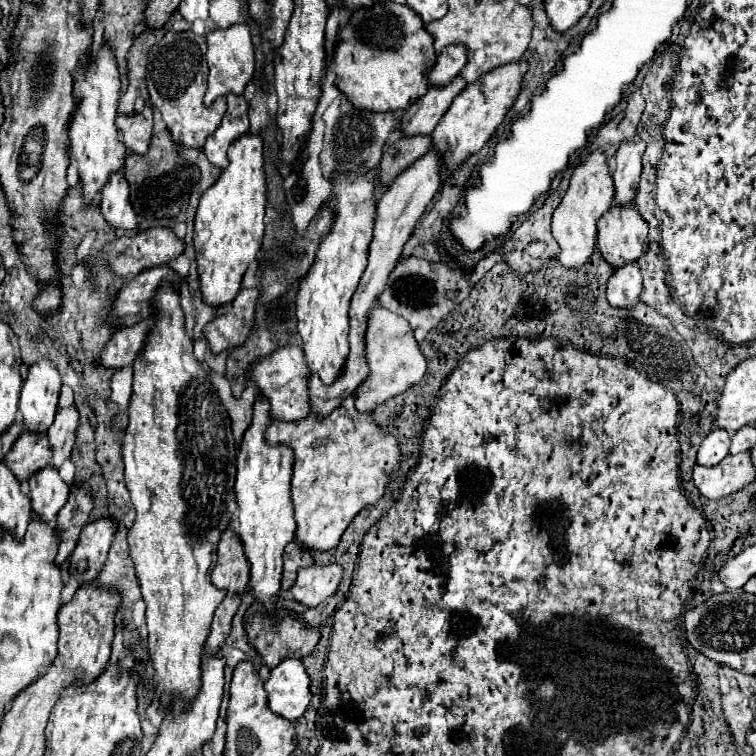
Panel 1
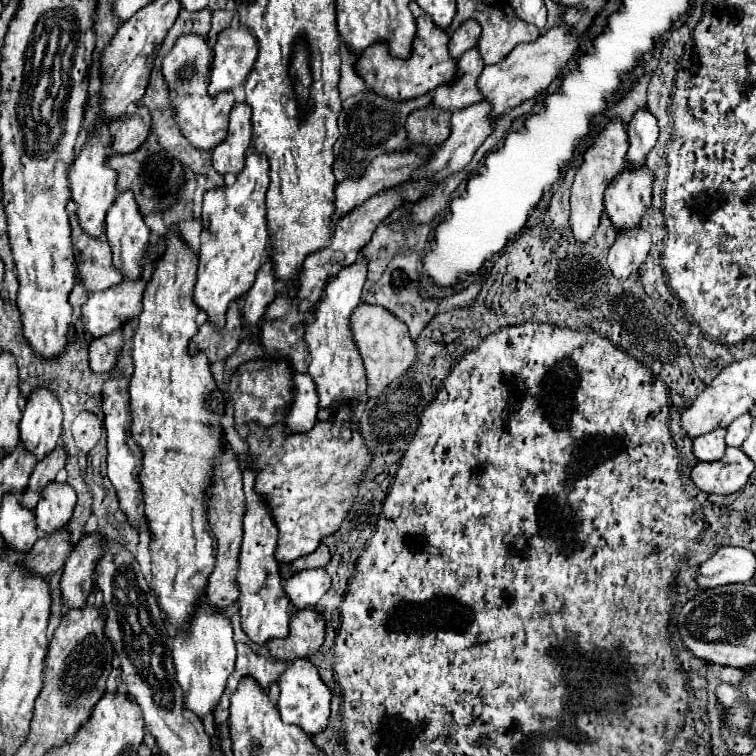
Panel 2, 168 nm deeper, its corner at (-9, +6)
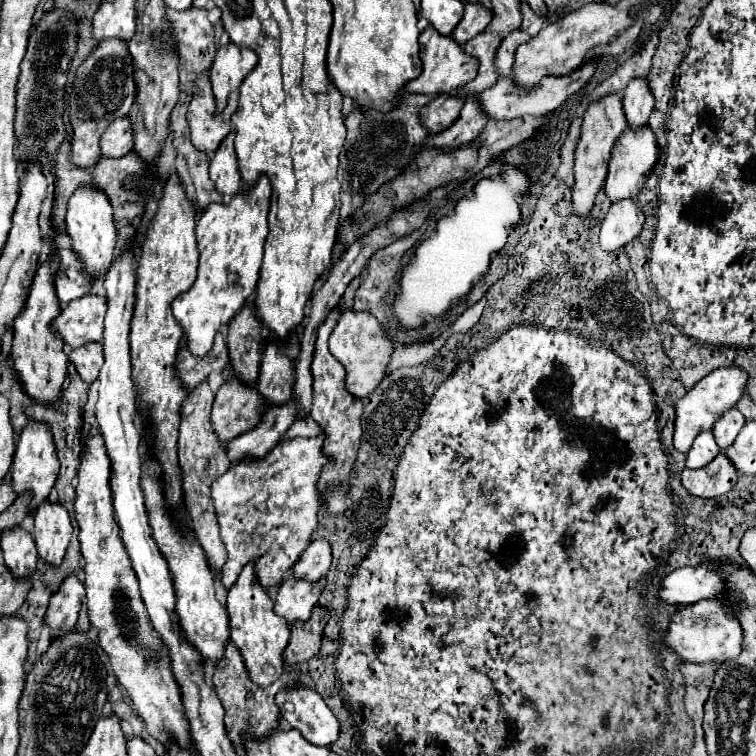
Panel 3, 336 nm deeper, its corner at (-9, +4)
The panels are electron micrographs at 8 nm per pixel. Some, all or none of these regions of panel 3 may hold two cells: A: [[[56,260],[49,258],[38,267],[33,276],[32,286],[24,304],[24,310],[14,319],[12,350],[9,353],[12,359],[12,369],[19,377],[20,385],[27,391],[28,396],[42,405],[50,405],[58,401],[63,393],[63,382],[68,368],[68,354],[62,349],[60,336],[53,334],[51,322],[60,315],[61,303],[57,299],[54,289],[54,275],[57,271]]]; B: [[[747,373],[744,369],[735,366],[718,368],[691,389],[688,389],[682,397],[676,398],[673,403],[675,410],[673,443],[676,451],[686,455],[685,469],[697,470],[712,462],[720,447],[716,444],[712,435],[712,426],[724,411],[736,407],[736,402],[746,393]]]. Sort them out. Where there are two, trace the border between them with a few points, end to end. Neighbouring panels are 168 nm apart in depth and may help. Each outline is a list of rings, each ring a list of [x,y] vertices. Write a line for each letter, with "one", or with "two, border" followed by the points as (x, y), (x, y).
A: one
B: two, border (710, 431), (708, 429), (702, 431), (693, 440), (686, 454)

